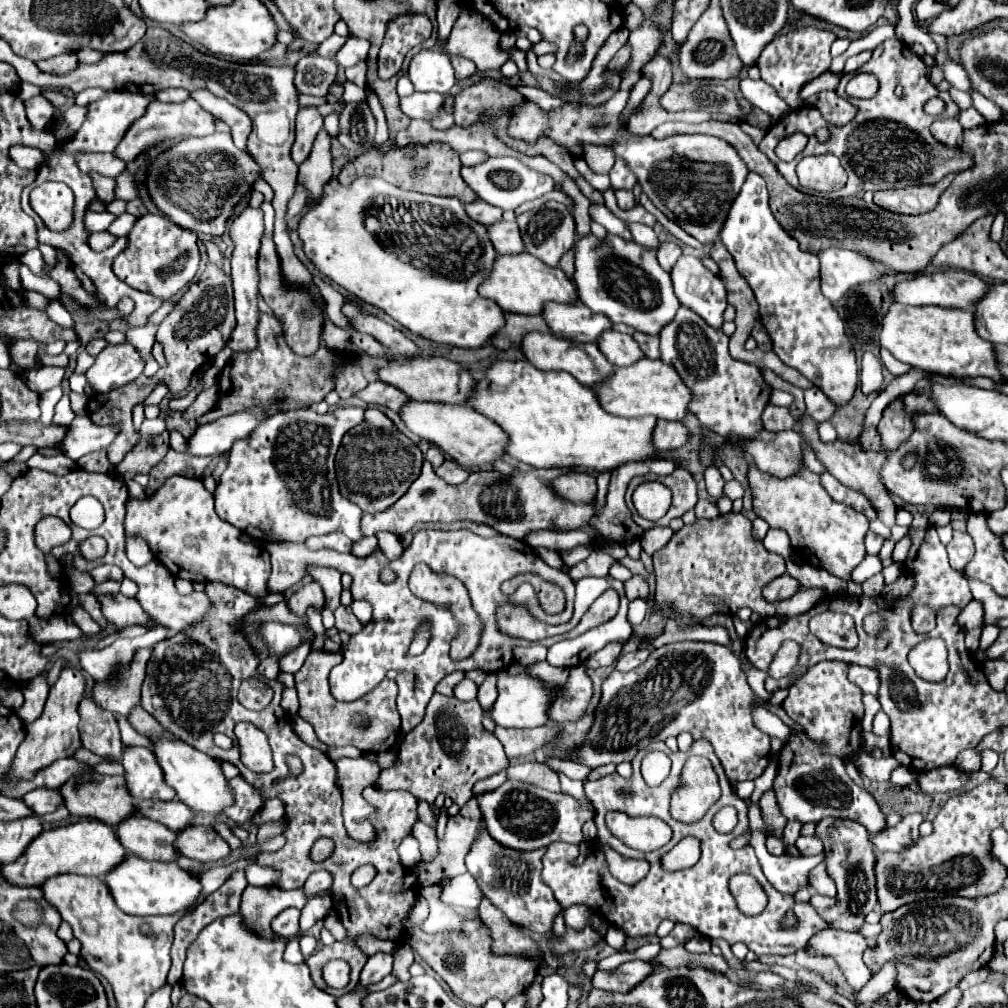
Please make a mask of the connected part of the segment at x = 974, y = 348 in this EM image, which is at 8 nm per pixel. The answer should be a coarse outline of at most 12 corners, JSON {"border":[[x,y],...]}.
{"border":[[892,304],[882,348],[910,366],[1006,378],[974,312]]}

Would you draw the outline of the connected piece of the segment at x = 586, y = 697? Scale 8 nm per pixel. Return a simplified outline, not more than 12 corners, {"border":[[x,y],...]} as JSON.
{"border":[[584,664],[570,668],[568,694],[552,706],[552,720],[580,720],[592,698]]}

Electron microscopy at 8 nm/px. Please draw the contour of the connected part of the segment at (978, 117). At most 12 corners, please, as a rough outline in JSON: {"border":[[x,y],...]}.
{"border":[[972,106],[960,112],[962,128],[984,124],[984,116]]}

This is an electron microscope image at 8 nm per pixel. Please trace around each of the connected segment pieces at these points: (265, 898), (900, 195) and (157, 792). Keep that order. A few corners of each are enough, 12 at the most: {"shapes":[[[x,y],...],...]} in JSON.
{"shapes":[[[248,885],[240,916],[248,930],[272,938],[268,918],[304,908],[304,890]],[[954,174],[936,186],[876,192],[874,202],[898,214],[937,206]],[[124,748],[120,764],[136,800],[174,800],[148,748]]]}

